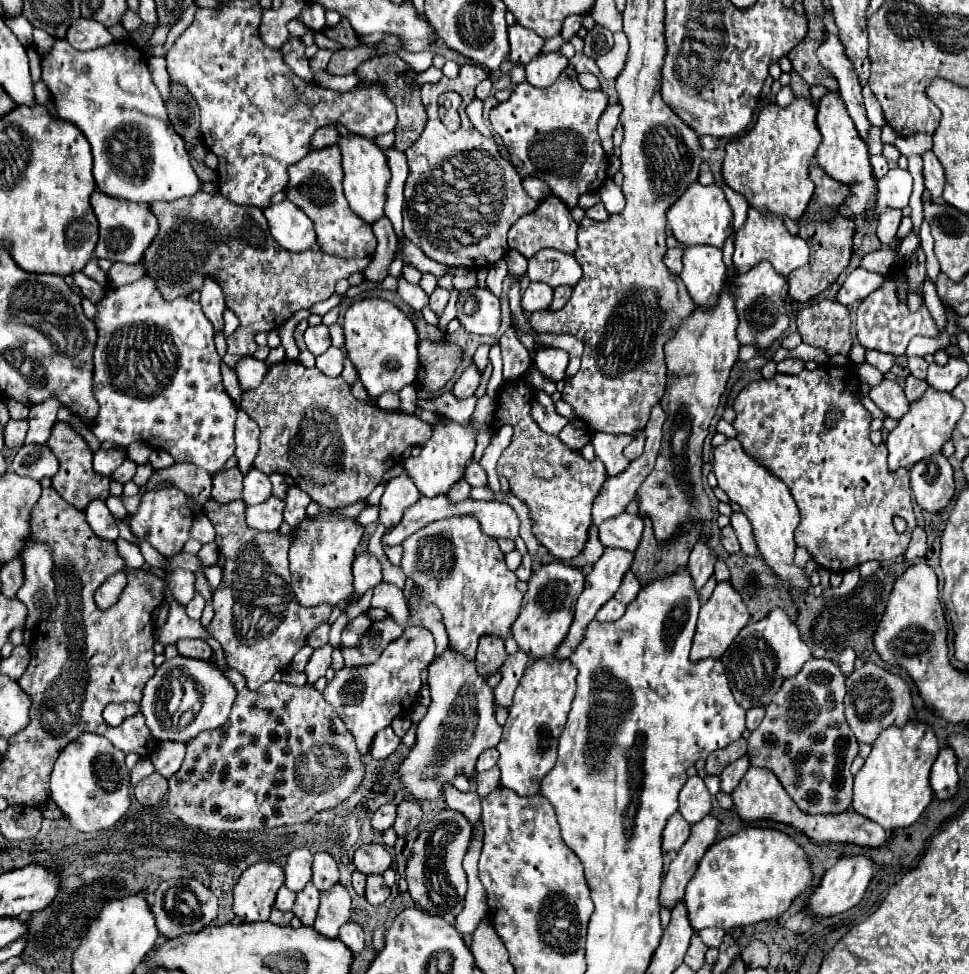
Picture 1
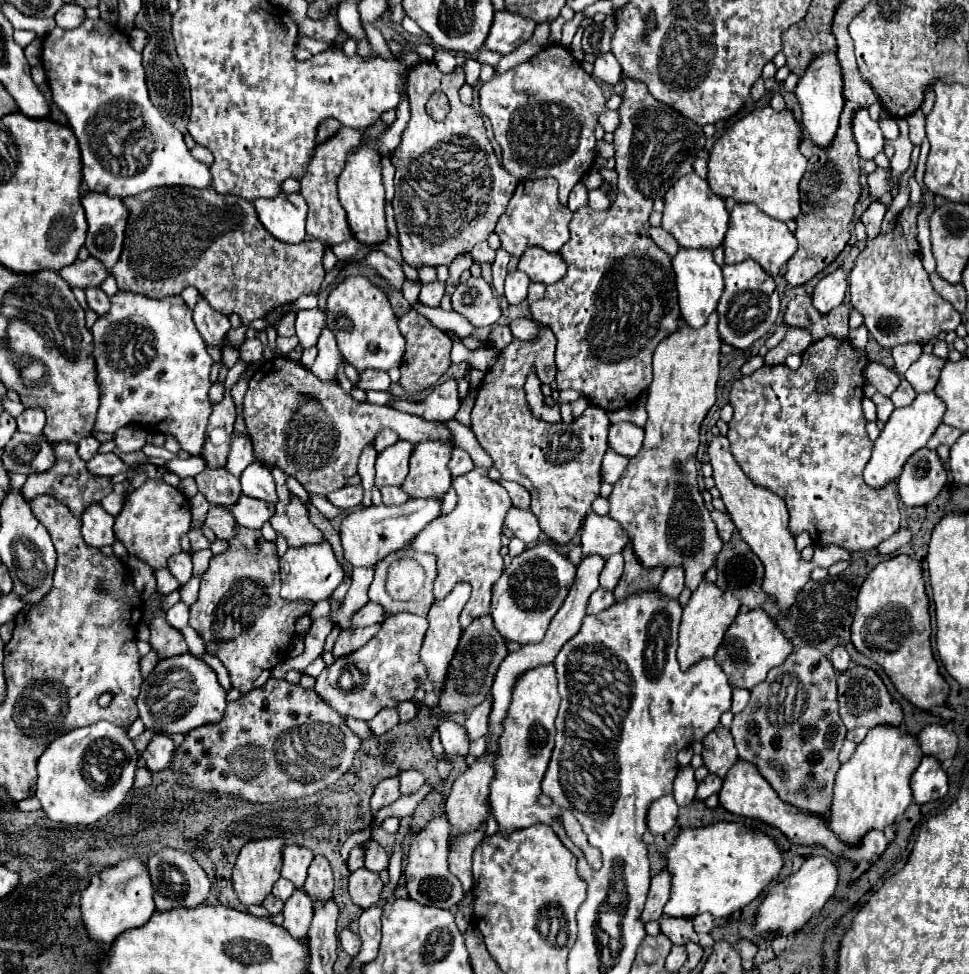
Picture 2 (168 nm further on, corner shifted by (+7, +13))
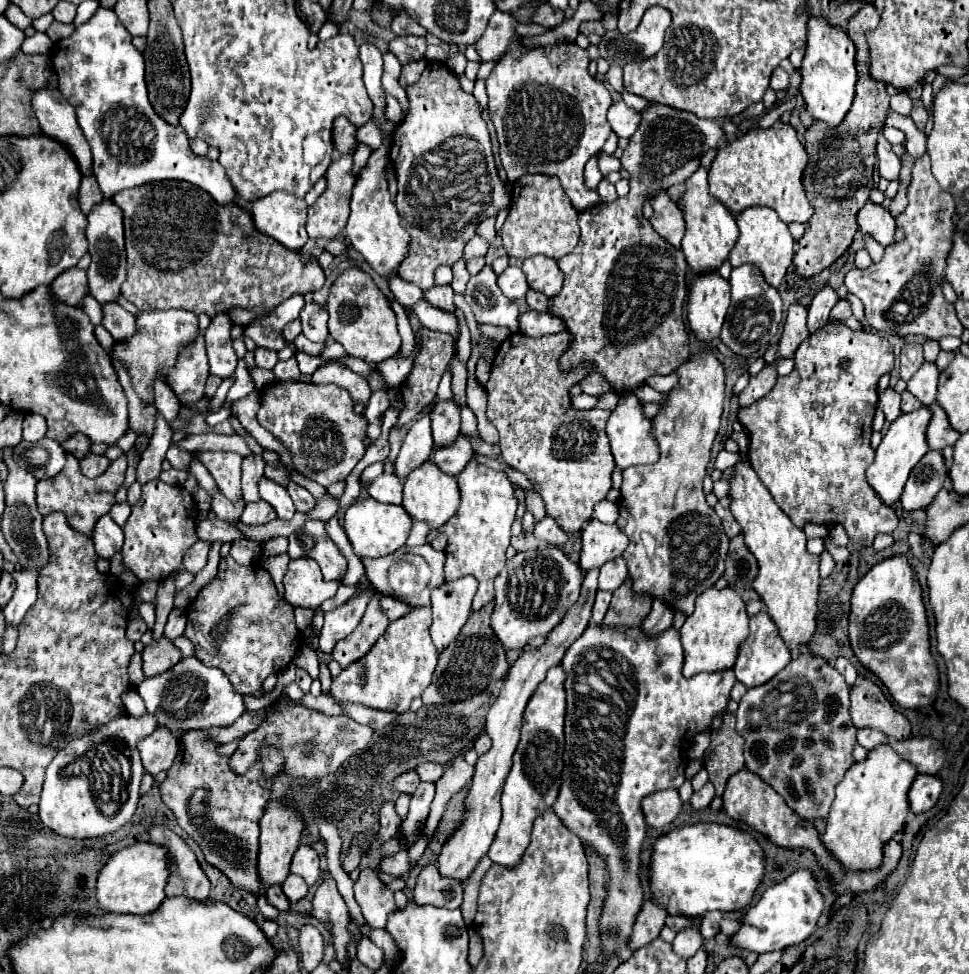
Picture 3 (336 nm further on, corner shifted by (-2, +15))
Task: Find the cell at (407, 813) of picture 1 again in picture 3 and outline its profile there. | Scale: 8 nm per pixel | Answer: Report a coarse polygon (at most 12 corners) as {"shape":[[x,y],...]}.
{"shape":[[419,764],[415,770],[423,782],[437,782],[443,766]]}

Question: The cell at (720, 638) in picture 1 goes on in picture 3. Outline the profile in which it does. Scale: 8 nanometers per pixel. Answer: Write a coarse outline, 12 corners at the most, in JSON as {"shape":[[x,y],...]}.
{"shape":[[707,588],[681,626],[683,674],[735,664],[749,634],[733,588]]}

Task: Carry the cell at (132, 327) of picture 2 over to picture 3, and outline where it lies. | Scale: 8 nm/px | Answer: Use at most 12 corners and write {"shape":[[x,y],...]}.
{"shape":[[181,308],[141,310],[135,334],[115,342],[139,400],[155,404],[179,352],[201,334]]}

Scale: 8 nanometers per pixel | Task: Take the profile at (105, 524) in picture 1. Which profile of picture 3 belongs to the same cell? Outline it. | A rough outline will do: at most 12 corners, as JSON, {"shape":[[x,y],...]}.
{"shape":[[109,516],[93,528],[95,552],[111,558],[123,546],[123,530]]}

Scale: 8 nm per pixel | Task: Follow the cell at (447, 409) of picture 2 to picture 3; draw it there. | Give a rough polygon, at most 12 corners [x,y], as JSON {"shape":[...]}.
{"shape":[[437,402],[431,412],[433,440],[451,446],[459,436],[459,406]]}

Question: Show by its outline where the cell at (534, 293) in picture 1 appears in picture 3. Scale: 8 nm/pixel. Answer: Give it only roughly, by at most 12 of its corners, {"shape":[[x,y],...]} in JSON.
{"shape":[[509,266],[497,280],[509,300],[525,298],[529,284],[521,268]]}

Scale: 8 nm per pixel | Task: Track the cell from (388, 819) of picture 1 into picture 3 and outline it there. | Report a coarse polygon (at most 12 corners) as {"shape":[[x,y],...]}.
{"shape":[[415,770],[393,780],[399,794],[415,794],[419,776]]}

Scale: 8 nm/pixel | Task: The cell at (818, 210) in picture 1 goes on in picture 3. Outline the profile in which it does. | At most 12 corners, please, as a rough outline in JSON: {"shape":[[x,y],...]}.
{"shape":[[865,4],[847,24],[857,94],[837,128],[805,132],[815,214],[793,256],[803,278],[845,254],[873,190],[885,82],[869,76]]}

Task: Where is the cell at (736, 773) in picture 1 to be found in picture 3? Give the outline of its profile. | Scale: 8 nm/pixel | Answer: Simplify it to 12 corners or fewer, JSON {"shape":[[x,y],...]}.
{"shape":[[707,782],[691,796],[693,808],[703,810],[715,798],[715,786]]}

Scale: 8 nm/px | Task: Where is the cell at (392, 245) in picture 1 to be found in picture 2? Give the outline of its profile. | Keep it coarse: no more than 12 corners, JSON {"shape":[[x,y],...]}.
{"shape":[[380,250],[364,260],[394,290],[402,290],[404,272],[400,264]]}

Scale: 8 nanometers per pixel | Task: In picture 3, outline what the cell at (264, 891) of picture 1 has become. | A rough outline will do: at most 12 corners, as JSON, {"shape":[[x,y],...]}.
{"shape":[[271,802],[259,822],[257,906],[277,918],[267,888],[283,884],[303,820]]}

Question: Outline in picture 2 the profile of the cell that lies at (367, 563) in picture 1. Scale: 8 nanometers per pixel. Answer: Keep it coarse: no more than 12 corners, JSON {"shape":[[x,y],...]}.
{"shape":[[440,500],[368,506],[340,526],[344,558],[374,566],[440,514]]}

